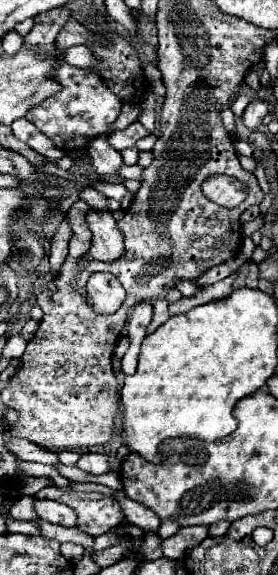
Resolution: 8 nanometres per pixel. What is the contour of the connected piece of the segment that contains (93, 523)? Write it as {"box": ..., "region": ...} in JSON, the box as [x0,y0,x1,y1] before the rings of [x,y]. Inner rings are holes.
{"box":[36,485,122,537],"region":[[[54,485],[40,489],[36,499],[56,499],[60,503],[68,503],[78,513],[78,528],[98,537],[118,525],[122,521],[122,509],[118,501],[110,495],[102,493],[62,493]]]}

